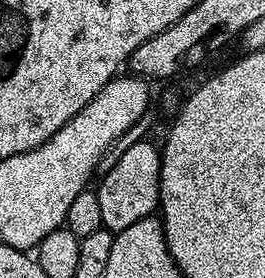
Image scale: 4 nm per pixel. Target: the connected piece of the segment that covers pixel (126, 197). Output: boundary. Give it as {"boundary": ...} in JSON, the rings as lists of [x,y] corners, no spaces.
{"boundary":[[[137,141],[129,145],[117,157],[117,162],[105,173],[101,186],[95,192],[99,199],[99,215],[102,226],[113,234],[123,232],[131,223],[154,216],[161,200],[161,151],[149,141]]]}

